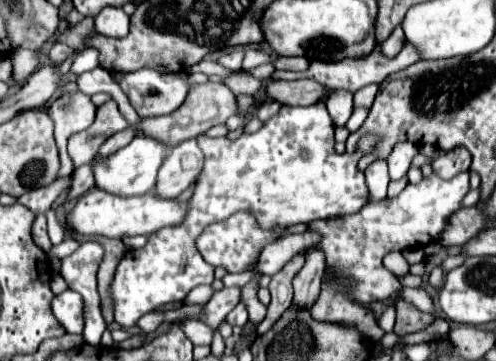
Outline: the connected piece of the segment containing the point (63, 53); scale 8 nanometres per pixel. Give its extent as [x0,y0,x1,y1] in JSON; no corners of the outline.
[49,43,77,65]

